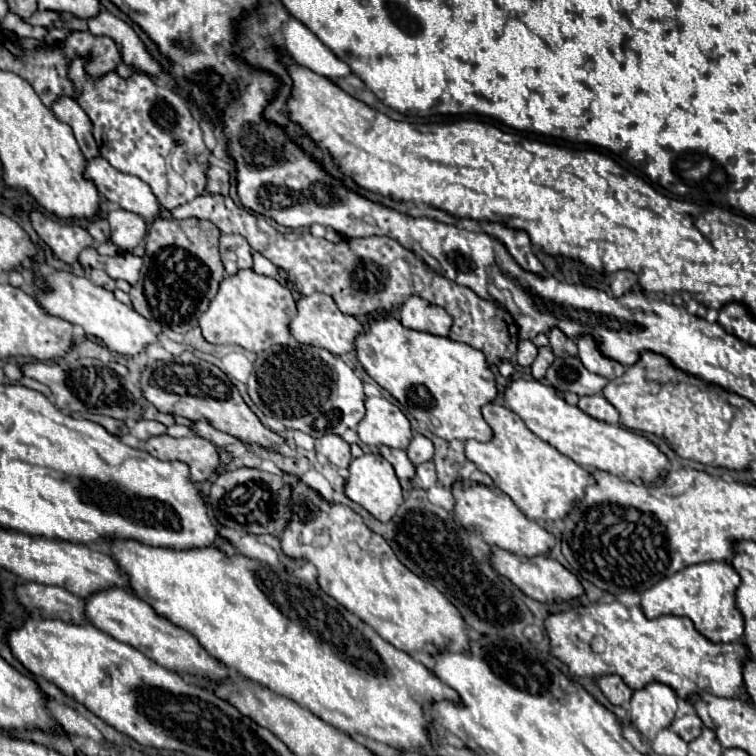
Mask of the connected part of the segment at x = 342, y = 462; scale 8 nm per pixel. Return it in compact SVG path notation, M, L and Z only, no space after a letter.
M325 435L321 439L315 439L315 449L317 453L325 455L335 467L349 467L351 463L351 447L339 435Z

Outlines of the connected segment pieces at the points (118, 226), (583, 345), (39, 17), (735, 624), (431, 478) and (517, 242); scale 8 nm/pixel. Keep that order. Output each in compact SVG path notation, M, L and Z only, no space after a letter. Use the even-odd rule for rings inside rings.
M115 209L111 211L109 219L111 219L111 241L119 249L133 251L145 239L147 225L143 217L125 209Z
M579 335L577 337L577 347L579 347L579 359L581 363L591 371L597 373L605 379L615 379L617 375L623 375L625 367L619 361L613 361L605 357L599 349L599 341L593 335Z
M37 11L37 13L35 13L31 19L27 19L27 21L33 23L33 25L49 27L49 25L53 25L57 19L59 19L59 17L57 17L57 13L53 13L53 11Z
M707 561L689 565L683 571L661 579L657 585L641 595L641 609L647 619L661 615L683 615L689 617L697 631L713 643L731 643L743 637L743 615L735 603L735 591L741 583L739 573L729 563Z
M431 461L427 463L421 463L417 465L417 473L415 473L415 479L411 481L415 487L421 487L421 489L429 489L437 483L437 471L435 471L435 465Z
M481 223L481 225L489 235L495 235L495 237L501 239L501 243L507 247L509 255L517 261L519 267L523 267L525 271L531 271L531 273L535 273L539 277L547 277L545 267L533 255L531 241L529 241L525 231L507 229L505 225L499 225L499 223Z

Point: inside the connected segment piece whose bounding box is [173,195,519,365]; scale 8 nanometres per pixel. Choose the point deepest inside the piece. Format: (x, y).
(389, 275)

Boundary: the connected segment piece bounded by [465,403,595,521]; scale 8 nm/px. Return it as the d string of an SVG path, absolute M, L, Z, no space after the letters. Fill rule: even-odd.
M489 403L483 407L481 413L495 435L487 443L465 441L467 459L473 461L479 471L487 473L495 481L495 487L507 493L531 521L565 519L577 507L577 503L583 501L589 481L591 485L595 483L591 471L559 453L547 441L539 439L511 409Z

